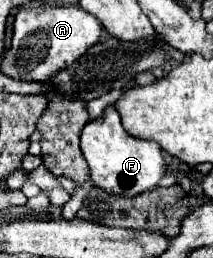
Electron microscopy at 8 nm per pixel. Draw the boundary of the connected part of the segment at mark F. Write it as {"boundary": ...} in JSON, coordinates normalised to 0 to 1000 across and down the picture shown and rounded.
{"boundary":[[[516,403],[469,457],[423,465],[394,488],[376,519],[376,574],[423,643],[441,721],[479,736],[582,760],[638,760],[676,736],[732,729],[742,698],[770,682],[770,612],[751,566],[723,543],[657,543],[610,527],[573,496],[563,442],[535,403]]]}

